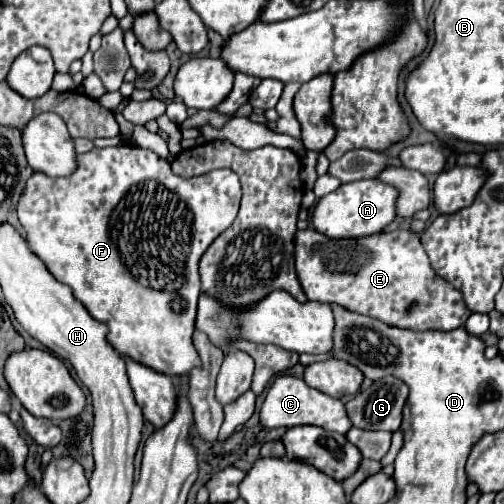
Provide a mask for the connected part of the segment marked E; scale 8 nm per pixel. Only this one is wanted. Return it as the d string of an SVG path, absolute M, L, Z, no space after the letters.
M314 229L296 231L294 259L298 281L310 301L338 303L384 323L412 329L450 331L466 323L470 311L460 293L436 277L420 237L412 231L382 231L358 239L328 239Z

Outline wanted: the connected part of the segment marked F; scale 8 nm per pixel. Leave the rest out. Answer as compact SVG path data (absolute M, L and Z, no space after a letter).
M118 145L118 147L106 147L106 149L92 149L88 153L80 153L76 155L76 171L72 175L66 177L48 177L44 173L34 173L22 195L18 201L18 219L26 231L26 239L30 243L30 249L44 259L44 263L48 265L48 271L60 281L66 283L72 291L74 297L88 309L88 313L106 323L108 325L108 343L122 355L132 357L134 361L148 365L160 373L166 375L184 375L188 373L192 367L200 365L200 357L192 345L192 333L194 333L194 317L196 317L196 303L198 303L198 295L200 295L200 275L198 275L198 261L204 255L204 251L208 249L208 245L222 233L226 231L232 221L236 219L238 213L238 205L240 205L240 181L238 175L230 169L214 169L208 171L204 175L198 177L180 177L176 175L168 161L158 157L156 153L152 153L150 149L142 149L142 147L134 147L134 145Z

